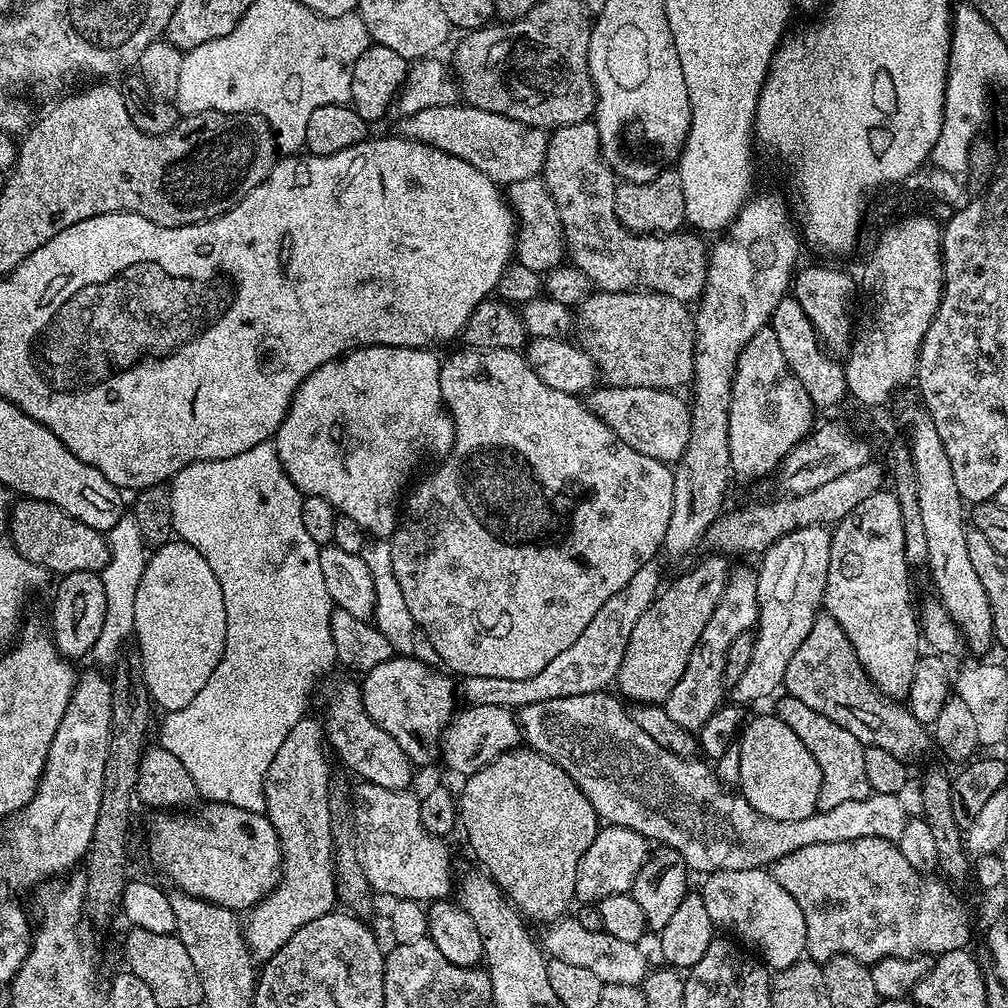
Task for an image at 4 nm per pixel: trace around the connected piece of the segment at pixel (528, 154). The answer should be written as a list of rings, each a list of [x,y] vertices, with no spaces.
[[[455,104],[420,110],[417,114],[401,117],[397,123],[396,130],[402,138],[433,145],[451,156],[470,162],[498,186],[507,186],[537,176],[544,167],[548,145],[545,131],[528,127],[504,115]]]

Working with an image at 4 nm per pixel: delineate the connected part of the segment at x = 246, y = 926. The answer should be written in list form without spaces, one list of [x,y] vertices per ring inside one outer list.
[[[319,719],[299,720],[294,730],[286,734],[286,742],[278,746],[278,754],[274,754],[274,762],[270,762],[264,775],[264,807],[280,839],[280,879],[276,881],[276,887],[251,908],[247,913],[248,921],[245,919],[242,924],[244,940],[260,962],[267,962],[303,924],[314,922],[314,918],[322,918],[322,914],[333,911],[338,904],[336,862],[333,859],[330,809],[327,806],[330,762],[324,753],[325,744],[325,729]]]

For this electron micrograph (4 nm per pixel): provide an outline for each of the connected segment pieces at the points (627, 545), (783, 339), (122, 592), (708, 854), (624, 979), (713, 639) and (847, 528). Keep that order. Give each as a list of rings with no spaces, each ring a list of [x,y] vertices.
[[[511,348],[463,351],[454,353],[440,365],[442,398],[452,417],[452,449],[442,462],[437,463],[440,465],[433,476],[426,477],[412,493],[407,493],[408,505],[405,508],[403,505],[396,530],[390,537],[393,577],[401,587],[415,627],[424,631],[429,646],[436,651],[437,658],[449,673],[457,672],[460,678],[533,678],[562,650],[577,642],[598,608],[622,590],[639,568],[656,556],[656,551],[663,549],[674,504],[673,469],[665,461],[638,454],[638,450],[626,446],[626,442],[619,440],[610,426],[589,411],[577,395],[546,386],[519,351]]]
[[[787,294],[778,302],[777,309],[773,312],[770,327],[777,335],[778,343],[782,348],[782,353],[785,354],[789,369],[796,376],[798,382],[805,387],[806,393],[817,409],[832,408],[835,404],[840,404],[846,400],[848,387],[841,361],[833,358],[822,347],[815,326],[812,325],[805,310],[802,310],[802,306],[792,294]]]
[[[130,516],[121,517],[106,539],[109,560],[106,567],[100,571],[106,599],[106,614],[103,615],[101,633],[90,653],[104,668],[112,666],[112,657],[125,647],[124,642],[127,639],[129,641],[133,637],[134,595],[137,594],[138,582],[141,581],[142,570],[148,557],[146,545],[138,534],[136,521]]]
[[[600,691],[526,705],[518,712],[523,743],[570,774],[601,821],[608,820],[604,822],[618,828],[629,828],[649,842],[657,840],[657,845],[673,848],[693,873],[767,869],[778,858],[802,850],[802,846],[826,842],[846,842],[871,836],[896,842],[907,826],[909,813],[902,810],[896,795],[890,794],[869,794],[865,800],[842,802],[842,806],[834,806],[834,810],[817,810],[810,818],[798,818],[794,822],[766,818],[758,814],[744,796],[735,791],[727,792],[724,789],[727,787],[717,779],[715,771],[707,763],[675,756],[670,750],[658,746],[658,742],[654,742],[654,738],[650,738],[650,734],[646,734],[629,713],[628,716],[624,713],[625,705],[615,695],[608,695],[607,691]]]
[[[561,918],[547,925],[543,932],[542,948],[551,959],[583,966],[585,970],[592,971],[604,985],[640,986],[650,971],[648,960],[639,952],[641,949],[637,945],[622,942],[622,938],[614,938],[614,934],[603,930],[586,930],[575,918]]]
[[[740,568],[731,573],[727,584],[724,585],[724,593],[714,606],[714,614],[710,614],[710,622],[706,622],[706,630],[702,630],[702,638],[694,646],[690,658],[686,662],[686,670],[682,670],[682,678],[670,690],[670,694],[664,699],[662,707],[670,718],[682,728],[698,730],[710,718],[715,708],[721,707],[720,690],[725,689],[724,663],[727,651],[731,643],[743,632],[749,631],[757,623],[756,610],[756,582],[753,569]]]
[[[881,490],[870,494],[870,498],[858,502],[858,506],[854,506],[854,510],[850,510],[850,514],[846,514],[846,518],[842,518],[832,532],[830,570],[826,574],[823,607],[826,609],[827,615],[832,616],[834,622],[838,622],[838,626],[842,626],[842,630],[846,630],[846,638],[850,638],[850,646],[854,646],[854,654],[858,654],[858,662],[862,662],[866,674],[872,679],[872,683],[875,684],[877,690],[889,698],[907,697],[910,682],[914,678],[914,666],[920,661],[922,655],[920,622],[917,609],[914,606],[912,609],[912,588],[908,585],[908,573],[910,573],[910,567],[904,553],[902,510],[899,509],[898,498],[892,490]]]

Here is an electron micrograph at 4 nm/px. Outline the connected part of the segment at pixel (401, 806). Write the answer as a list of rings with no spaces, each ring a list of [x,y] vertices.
[[[360,782],[354,788],[351,801],[352,826],[355,829],[355,843],[361,869],[373,893],[385,892],[396,900],[417,900],[435,902],[445,899],[452,884],[452,856],[443,839],[432,836],[420,824],[420,801],[412,800],[411,791],[384,789],[380,785]]]

